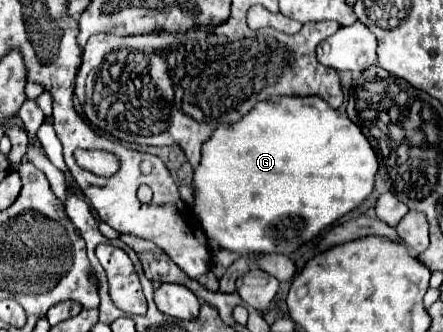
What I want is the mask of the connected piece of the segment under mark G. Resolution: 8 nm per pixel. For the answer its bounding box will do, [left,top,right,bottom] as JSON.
[191,96,379,258]

